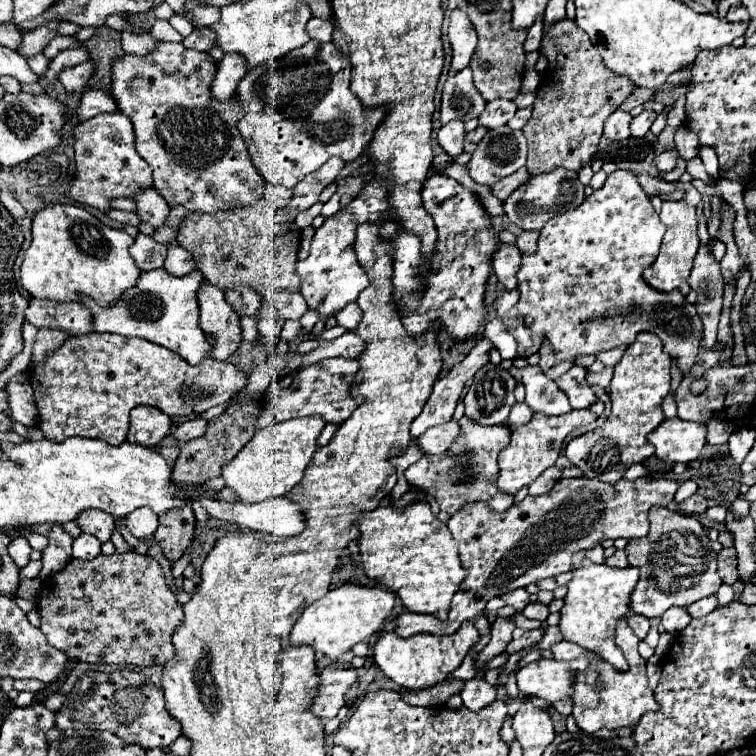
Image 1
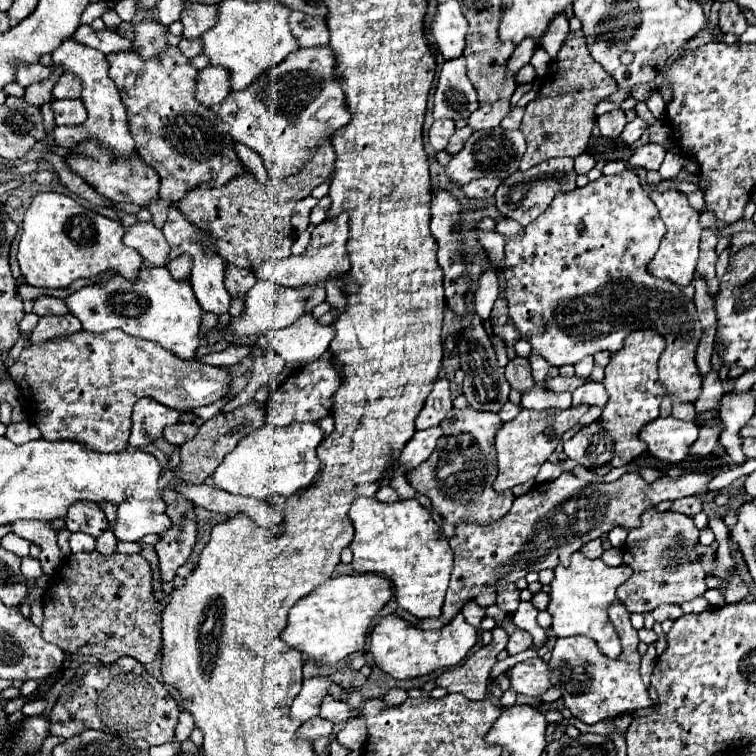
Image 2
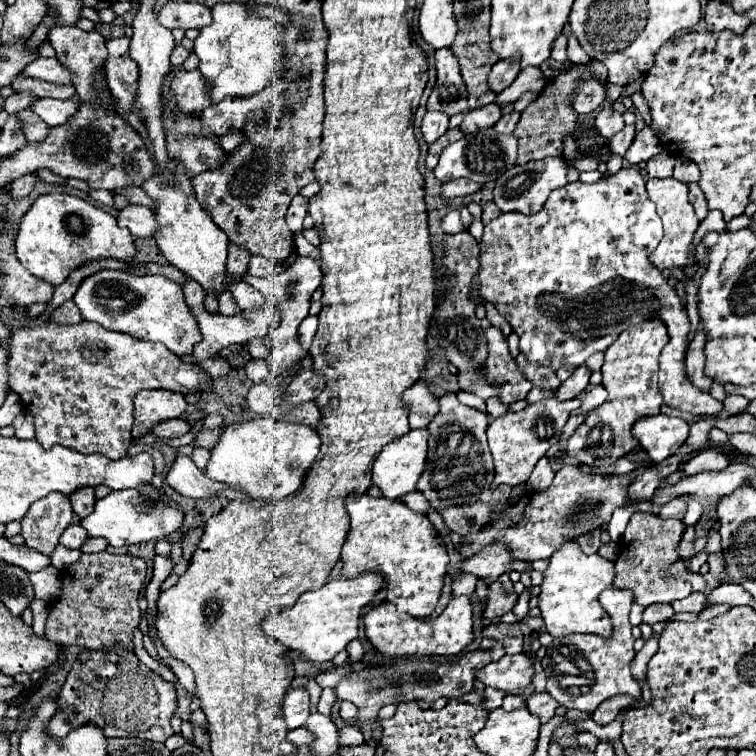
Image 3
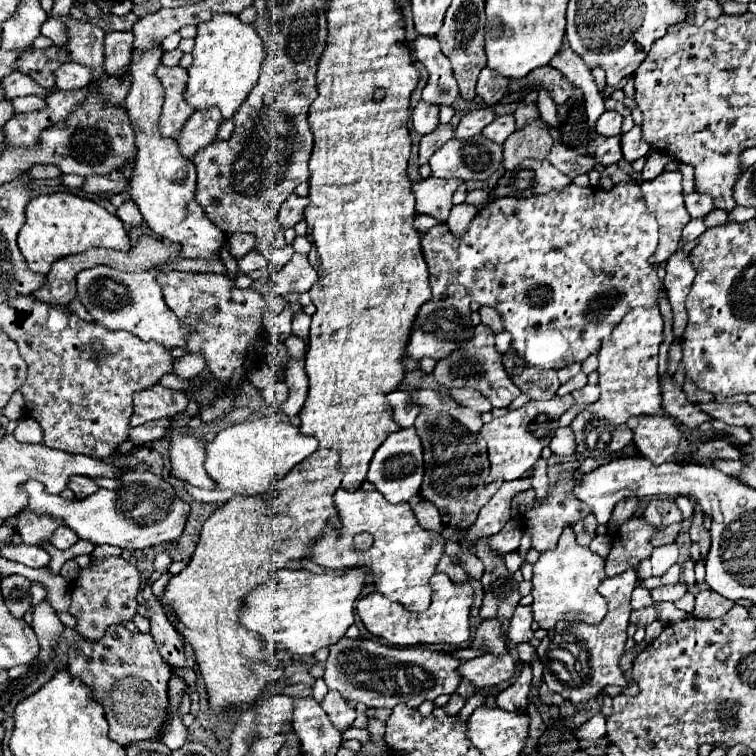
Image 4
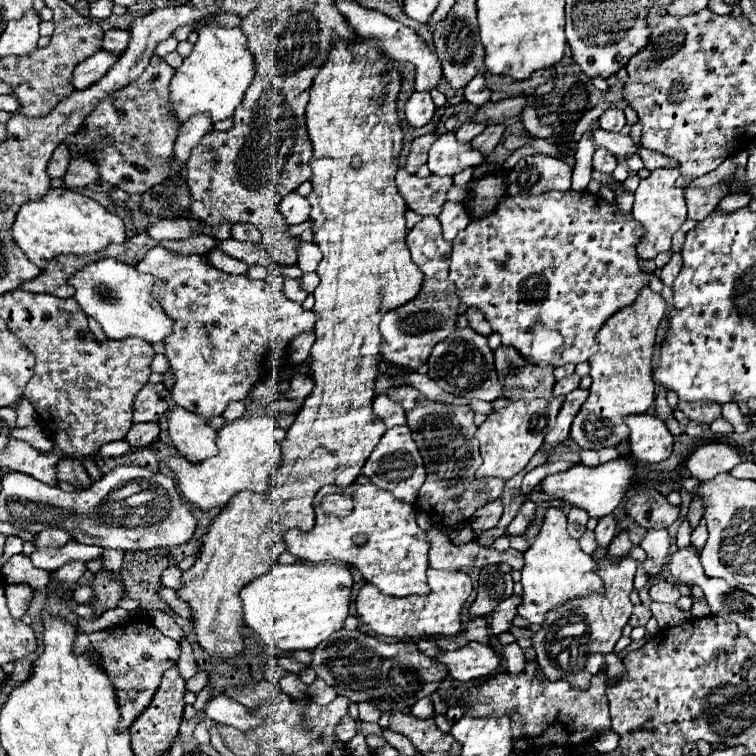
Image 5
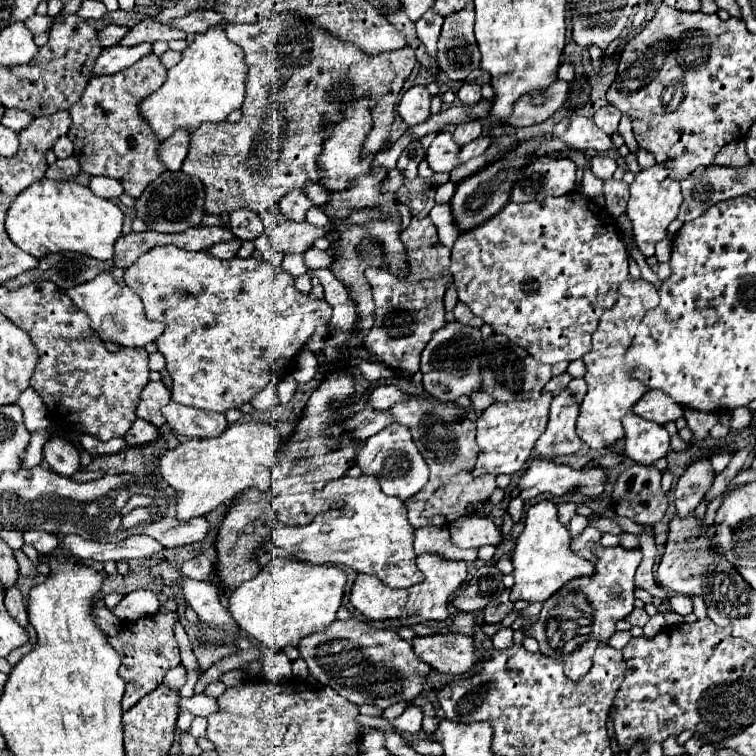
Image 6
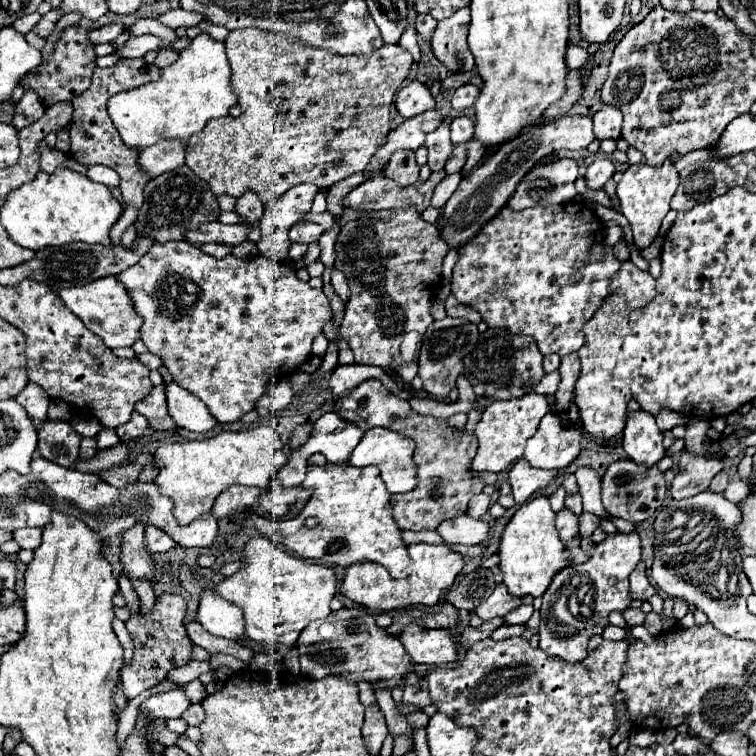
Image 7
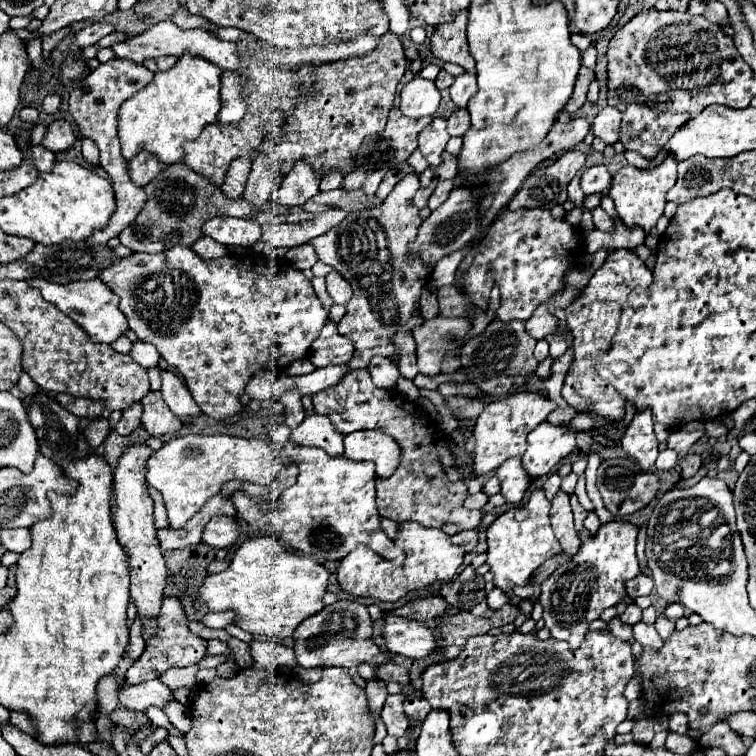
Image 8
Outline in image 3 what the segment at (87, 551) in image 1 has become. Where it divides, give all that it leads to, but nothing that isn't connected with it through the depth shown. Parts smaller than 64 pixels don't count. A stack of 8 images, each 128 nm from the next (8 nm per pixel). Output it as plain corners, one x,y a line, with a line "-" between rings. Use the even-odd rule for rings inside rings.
78,522
70,524
60,536
60,544
64,544
66,548
80,548
86,540
88,540
88,532
84,532
84,528
80,528

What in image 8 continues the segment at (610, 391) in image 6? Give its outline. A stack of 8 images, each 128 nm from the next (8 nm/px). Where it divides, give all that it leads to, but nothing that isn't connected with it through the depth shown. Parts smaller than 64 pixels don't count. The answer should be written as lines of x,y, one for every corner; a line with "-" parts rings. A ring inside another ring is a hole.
612,250
602,268
596,270
588,286
572,302
572,312
568,314
568,328
574,334
574,364
566,376
562,396
570,406
574,406
582,414
596,414
610,422
620,422
624,418
626,400
616,392
616,388
612,388
612,384
604,382
598,376
594,366
598,364
598,358
612,346
612,336
618,328
622,306
626,304
632,288
638,284
642,288
648,288
648,284
652,284
652,272
644,266
636,252

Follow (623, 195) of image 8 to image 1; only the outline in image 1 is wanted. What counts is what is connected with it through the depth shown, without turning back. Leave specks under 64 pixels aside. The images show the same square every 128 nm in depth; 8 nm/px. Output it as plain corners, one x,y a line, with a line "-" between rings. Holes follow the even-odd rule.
664,202
662,212
660,212
660,222
666,226
662,248
660,248
656,262
644,270
642,278
646,284
650,284
658,292
680,290
684,296
688,296
688,292
690,292
688,276
690,276
692,262
694,262
694,256
696,256
698,246
700,246
696,208
688,206
686,202

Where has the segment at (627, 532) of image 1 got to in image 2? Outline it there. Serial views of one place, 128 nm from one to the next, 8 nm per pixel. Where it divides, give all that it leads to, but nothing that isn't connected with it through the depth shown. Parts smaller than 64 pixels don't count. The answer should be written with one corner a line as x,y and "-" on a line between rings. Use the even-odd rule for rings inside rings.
564,472
558,480
552,480
546,484
536,484
528,494
518,496
514,500
512,510
504,518
500,518
492,524
456,522
454,536
450,538
450,546
454,550
454,570
452,570
448,592
446,592
442,616
434,618
434,620
420,620
416,624
416,628
422,628
422,630
444,628
446,624
452,622
452,618
462,610
462,606
466,602
476,600
476,596
482,592
484,586
494,586
498,592
500,588
506,588
508,584
514,584
516,580
524,578
528,572
540,572
546,568
554,570
558,564
564,566
564,564
568,564
570,556
574,552
578,552
586,542
608,534
612,528
616,528
616,526
622,526
626,530
638,528
640,516
646,508
656,506
664,500
678,500
682,496
706,494
710,480
712,480
712,474
686,474
686,476
678,476
678,478
664,476
664,478
656,480
654,484
650,484
640,474
624,474
616,482
592,482
592,484
588,484
584,480
578,480
574,474

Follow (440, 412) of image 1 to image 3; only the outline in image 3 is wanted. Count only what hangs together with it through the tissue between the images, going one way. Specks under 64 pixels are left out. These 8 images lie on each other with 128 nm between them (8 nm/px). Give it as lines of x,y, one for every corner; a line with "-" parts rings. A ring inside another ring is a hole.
416,382
404,392
404,404
410,410
410,428
426,428
436,416
438,396
432,394
426,382

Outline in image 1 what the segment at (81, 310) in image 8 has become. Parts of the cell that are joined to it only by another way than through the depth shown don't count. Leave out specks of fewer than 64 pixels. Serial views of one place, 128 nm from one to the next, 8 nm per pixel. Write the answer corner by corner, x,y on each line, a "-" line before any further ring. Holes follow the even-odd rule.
164,268
142,272
140,282
132,286
122,298
108,308
98,306
96,302
82,298
82,302
92,310
96,332
136,336
150,342
156,342
164,348
170,348
182,356
188,364
198,364
202,358
210,356
210,344
200,330
200,308
198,308
198,290
204,282
204,276
198,270
192,270
186,276
170,276

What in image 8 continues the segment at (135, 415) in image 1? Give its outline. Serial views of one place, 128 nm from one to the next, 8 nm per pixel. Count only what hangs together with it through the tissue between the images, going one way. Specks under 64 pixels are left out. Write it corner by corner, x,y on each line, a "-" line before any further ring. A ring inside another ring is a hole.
150,392
142,400
144,414
142,414
142,426
152,434
152,436
162,436
162,434
174,434
180,430
182,422
178,416
172,416
170,408
164,404
160,392

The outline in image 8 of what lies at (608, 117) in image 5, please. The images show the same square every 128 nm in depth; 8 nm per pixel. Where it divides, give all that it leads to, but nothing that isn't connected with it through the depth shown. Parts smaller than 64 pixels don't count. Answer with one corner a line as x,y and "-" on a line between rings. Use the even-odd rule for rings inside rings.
606,106
598,112
598,116
592,122
592,132
596,138
604,140
606,144
618,142
620,132
620,112
612,106

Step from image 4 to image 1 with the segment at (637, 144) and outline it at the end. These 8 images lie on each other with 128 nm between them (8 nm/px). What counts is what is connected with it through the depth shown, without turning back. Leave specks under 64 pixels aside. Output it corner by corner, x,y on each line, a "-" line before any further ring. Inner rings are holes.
664,152
664,154
660,154
660,156
656,158
656,166
660,168
660,172
670,172
670,170
676,168
678,160
680,160
678,152

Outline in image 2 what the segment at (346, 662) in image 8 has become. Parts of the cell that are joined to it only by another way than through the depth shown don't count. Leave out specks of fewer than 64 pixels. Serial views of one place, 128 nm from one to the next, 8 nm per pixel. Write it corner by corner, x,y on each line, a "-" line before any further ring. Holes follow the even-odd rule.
496,626
492,630
492,642
488,646
482,646
478,652
466,658
460,666
446,670
438,676
436,684
446,688
448,692
464,694
470,700
486,700
488,698
488,680
490,670
496,664
498,652
502,652
508,644
508,634
-
360,716
350,718
348,724
336,734
338,744
342,744
344,748
352,750
362,750
364,748
364,740
366,740
366,726
364,720

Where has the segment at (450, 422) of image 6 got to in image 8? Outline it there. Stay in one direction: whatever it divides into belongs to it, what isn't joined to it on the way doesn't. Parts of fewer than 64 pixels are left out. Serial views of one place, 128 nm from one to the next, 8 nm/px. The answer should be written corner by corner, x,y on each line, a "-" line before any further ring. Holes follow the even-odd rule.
352,370
338,386
314,394
314,410
326,414
342,434
354,430
384,430
402,446
402,462
394,476
376,480
380,516
396,522
412,520
424,528
442,528
446,522
460,524
466,530
478,526
482,512
462,506
468,498
468,486
462,470
454,466
450,440
436,422
428,420
418,404
398,392
374,386
368,370

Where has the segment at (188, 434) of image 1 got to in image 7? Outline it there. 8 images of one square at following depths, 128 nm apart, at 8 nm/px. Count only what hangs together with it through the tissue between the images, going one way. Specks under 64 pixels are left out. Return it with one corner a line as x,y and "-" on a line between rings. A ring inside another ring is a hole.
134,412
132,418
130,418
124,426
118,426
118,428
116,428
116,434
118,434
118,438
120,438
122,442
128,442
128,440
136,440
136,438
144,436
144,434
148,432
148,428
150,428
148,420
146,420
142,414

